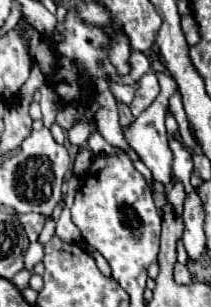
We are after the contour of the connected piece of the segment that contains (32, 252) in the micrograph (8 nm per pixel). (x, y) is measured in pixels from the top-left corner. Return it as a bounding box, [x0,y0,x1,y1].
[24,243,44,269]

